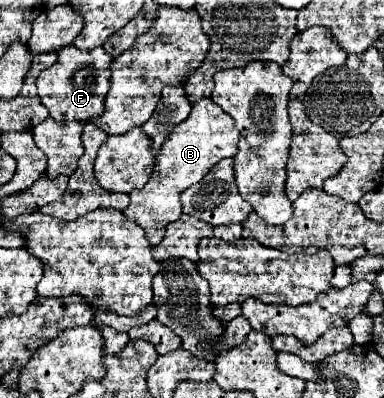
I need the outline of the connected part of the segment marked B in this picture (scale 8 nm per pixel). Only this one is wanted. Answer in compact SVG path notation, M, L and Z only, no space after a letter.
M209 97L199 99L197 103L193 103L191 115L183 123L179 123L163 143L149 183L143 189L135 189L129 193L131 203L123 211L123 215L131 217L139 227L143 227L149 243L157 245L163 239L167 223L175 221L181 215L181 191L199 183L201 177L207 175L217 161L225 157L235 157L237 143L239 131L235 129L233 119Z

